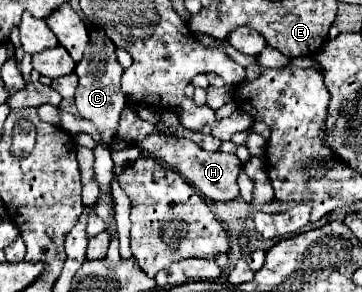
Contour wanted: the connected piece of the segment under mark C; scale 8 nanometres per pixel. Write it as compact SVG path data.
M99 28L89 30L89 46L85 48L81 64L75 66L75 74L79 76L79 86L75 92L75 104L79 110L79 116L85 120L91 120L103 140L113 140L113 128L117 128L117 120L121 114L121 108L127 106L125 94L119 88L123 66L119 64L115 56L115 44L107 38L107 34Z

